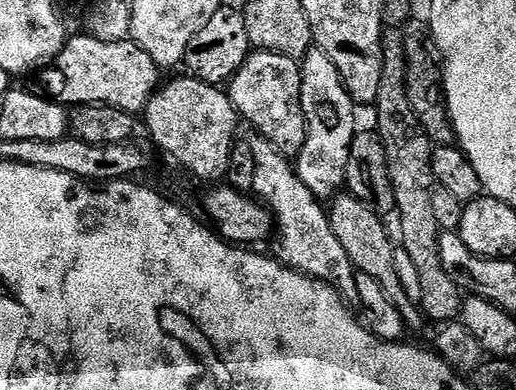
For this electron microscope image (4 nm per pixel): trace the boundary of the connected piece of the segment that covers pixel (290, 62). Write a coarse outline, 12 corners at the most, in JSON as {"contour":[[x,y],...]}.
{"contour":[[250,52],[228,81],[238,113],[285,150],[307,131],[301,64]]}

